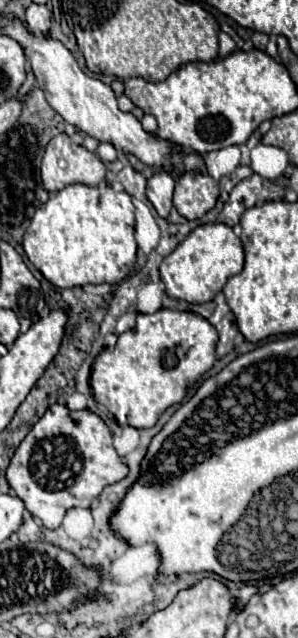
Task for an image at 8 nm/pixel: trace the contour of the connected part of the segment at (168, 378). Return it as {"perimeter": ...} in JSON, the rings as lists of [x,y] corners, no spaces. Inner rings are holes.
{"perimeter":[[[161,308],[153,314],[137,314],[137,326],[129,332],[119,334],[119,340],[111,354],[103,350],[93,366],[91,372],[91,388],[99,404],[103,404],[119,424],[129,424],[133,428],[151,428],[157,418],[173,404],[181,402],[187,394],[191,378],[195,382],[213,366],[215,362],[215,344],[219,340],[217,330],[199,314],[193,312],[181,312],[181,310],[169,310]],[[173,348],[177,356],[177,364],[173,368],[163,366],[163,354]]]}

